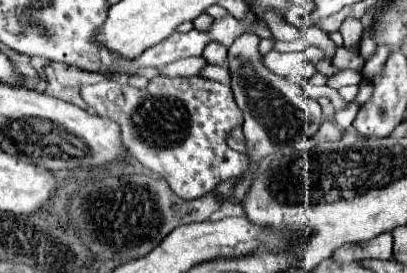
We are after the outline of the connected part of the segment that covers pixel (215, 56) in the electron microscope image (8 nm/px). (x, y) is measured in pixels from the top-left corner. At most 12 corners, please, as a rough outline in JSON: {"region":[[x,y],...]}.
{"region":[[216,40],[204,48],[210,64],[224,64],[228,48]]}

